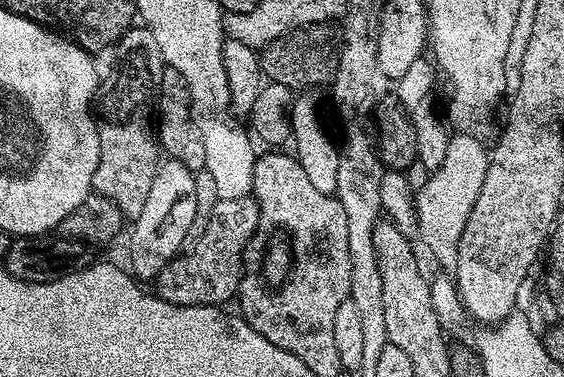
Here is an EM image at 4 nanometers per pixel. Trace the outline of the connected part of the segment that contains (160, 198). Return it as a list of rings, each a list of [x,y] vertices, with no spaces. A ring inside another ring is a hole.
[[[163,159],[158,166],[158,175],[154,178],[154,185],[146,199],[145,214],[137,217],[133,221],[134,233],[131,234],[130,240],[134,245],[130,248],[130,264],[128,268],[131,273],[139,281],[150,280],[153,281],[161,272],[162,268],[168,263],[168,255],[166,251],[173,246],[174,240],[170,236],[162,236],[164,232],[165,222],[172,221],[178,210],[186,205],[192,203],[194,200],[194,176],[190,173],[190,168],[186,164],[181,164],[178,160]],[[144,243],[151,248],[152,251],[147,254],[140,245]]]

